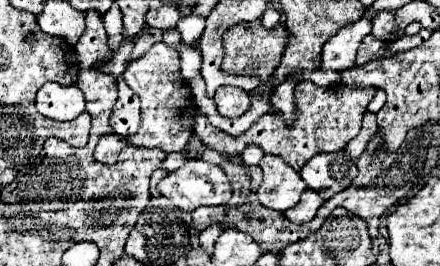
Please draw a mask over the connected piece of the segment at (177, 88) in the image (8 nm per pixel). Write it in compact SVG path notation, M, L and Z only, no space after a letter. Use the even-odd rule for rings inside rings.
M156 43L152 49L138 61L128 63L124 71L126 83L130 89L140 97L142 101L142 123L140 129L134 135L120 137L110 133L106 137L100 137L96 149L94 149L94 159L104 163L104 165L114 165L118 161L118 155L122 147L136 145L136 147L158 147L166 153L172 151L184 151L190 135L194 133L194 113L196 113L196 101L192 99L192 91L188 91L188 83L180 75L180 55L176 47L170 47L166 43Z

